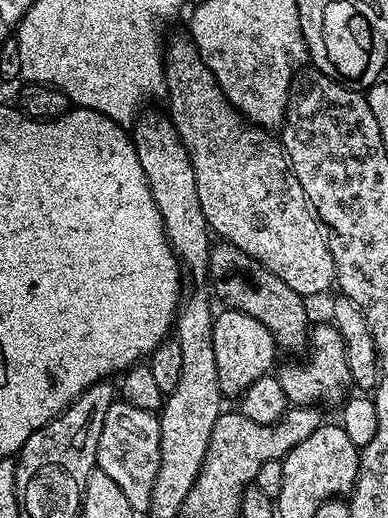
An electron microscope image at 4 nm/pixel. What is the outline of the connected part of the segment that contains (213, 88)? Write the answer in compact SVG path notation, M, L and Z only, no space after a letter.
M191 38L176 39L172 44L166 47L166 62L164 64L164 82L166 84L166 96L168 95L168 103L172 106L170 118L176 126L176 132L180 135L180 141L184 144L184 148L190 153L190 161L194 165L194 181L198 181L198 201L202 201L202 213L206 217L209 228L213 232L220 234L219 238L226 243L233 243L238 249L242 249L242 253L246 253L249 259L260 263L266 269L270 269L270 273L274 273L278 277L282 277L282 281L286 281L286 285L290 285L290 289L294 289L294 293L311 297L311 295L320 295L323 291L328 291L334 287L336 283L336 266L334 265L334 257L330 253L330 245L328 244L328 232L325 231L322 221L318 217L318 213L314 209L314 205L310 205L310 201L306 197L306 193L302 189L302 185L298 185L298 177L292 171L292 165L288 162L288 153L284 149L283 142L279 138L276 139L275 134L269 133L265 128L255 125L249 125L244 116L233 107L232 103L224 96L224 90L216 83L216 78L210 73L210 69L202 61L202 57L198 53L198 49L193 45Z

